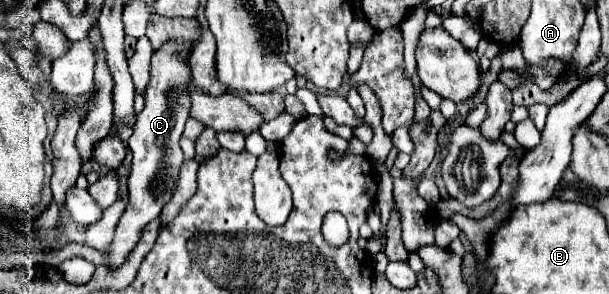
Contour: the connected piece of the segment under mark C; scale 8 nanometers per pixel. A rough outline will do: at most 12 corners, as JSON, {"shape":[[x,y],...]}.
{"shape":[[173,42],[151,60],[129,138],[129,204],[105,252],[71,242],[33,252],[117,270],[173,194],[189,118],[189,62]]}

